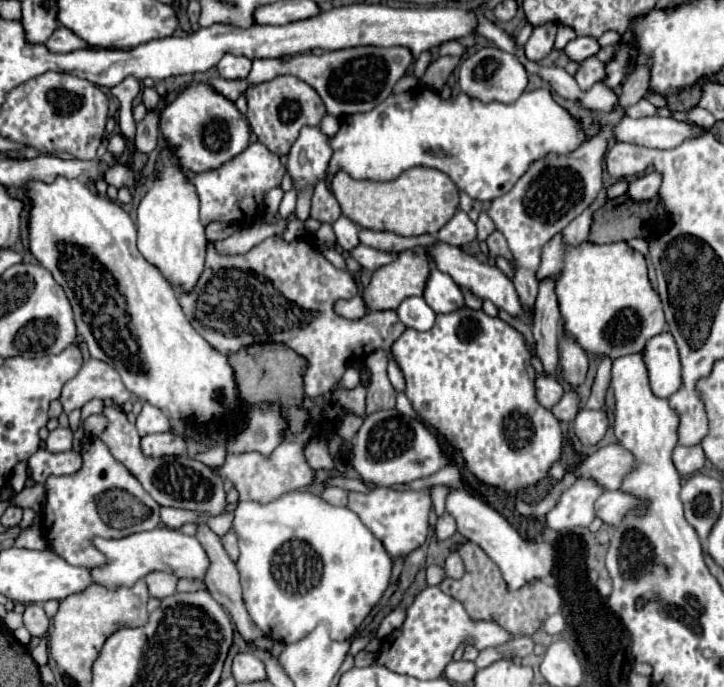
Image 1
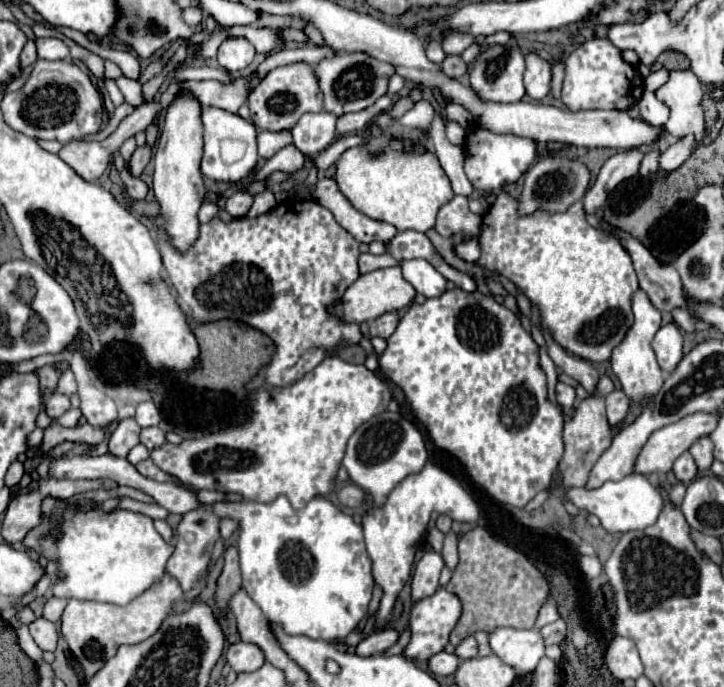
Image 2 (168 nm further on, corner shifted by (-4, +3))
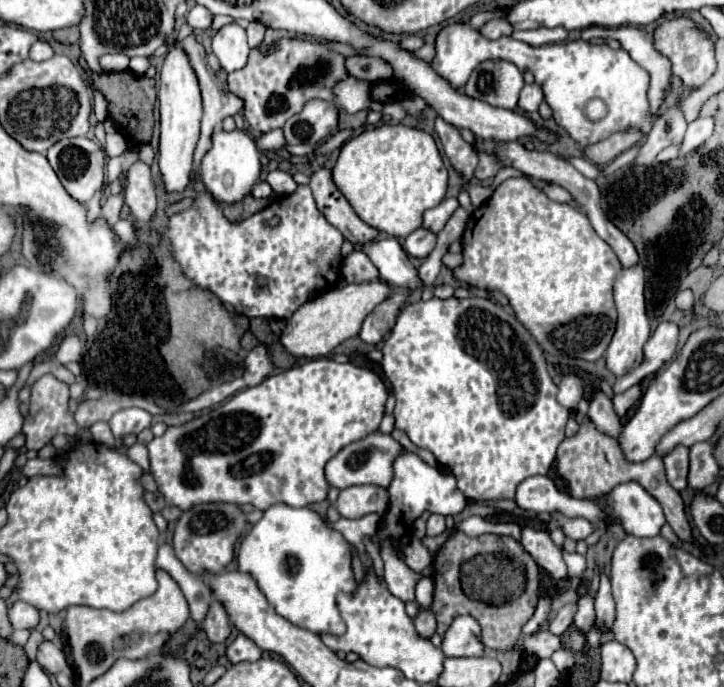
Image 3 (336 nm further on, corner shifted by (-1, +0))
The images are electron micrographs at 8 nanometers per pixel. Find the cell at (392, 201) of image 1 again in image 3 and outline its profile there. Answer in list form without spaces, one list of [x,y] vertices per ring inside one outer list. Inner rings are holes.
[[[406,125],[366,129],[342,145],[332,177],[356,215],[392,237],[408,237],[422,225],[422,213],[436,207],[448,187],[448,171],[430,133]]]

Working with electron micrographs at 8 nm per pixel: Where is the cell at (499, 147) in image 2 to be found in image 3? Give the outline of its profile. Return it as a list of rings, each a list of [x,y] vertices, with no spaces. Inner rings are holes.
[[[482,151],[482,153],[480,153],[480,165],[478,165],[478,169],[476,169],[476,179],[494,177],[498,169],[500,169],[500,163],[498,163],[492,155],[488,155],[488,153]]]

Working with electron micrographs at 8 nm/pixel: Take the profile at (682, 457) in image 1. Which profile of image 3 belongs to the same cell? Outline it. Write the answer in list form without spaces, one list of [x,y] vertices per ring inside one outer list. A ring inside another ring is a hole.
[[[678,445],[674,447],[668,455],[664,455],[664,465],[666,465],[666,477],[668,477],[668,483],[682,491],[688,487],[688,447],[684,445]]]

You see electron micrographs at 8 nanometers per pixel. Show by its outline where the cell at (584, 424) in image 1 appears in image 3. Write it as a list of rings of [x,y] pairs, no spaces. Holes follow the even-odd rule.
[[[634,385],[634,387],[630,387],[628,391],[624,391],[624,393],[620,393],[620,395],[614,395],[612,401],[614,401],[616,413],[618,413],[620,417],[624,417],[624,415],[628,413],[628,409],[636,405],[636,401],[640,399],[640,395],[642,395],[642,387],[640,387],[640,385]]]

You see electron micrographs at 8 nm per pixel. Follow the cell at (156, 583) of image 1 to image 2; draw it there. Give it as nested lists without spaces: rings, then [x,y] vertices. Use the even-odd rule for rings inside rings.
[[[209,506],[205,508],[197,508],[197,510],[191,510],[183,516],[179,528],[177,528],[177,544],[175,544],[175,552],[173,556],[169,558],[167,562],[167,572],[179,582],[181,590],[187,592],[191,590],[197,580],[207,572],[207,566],[209,566],[209,558],[211,558],[211,550],[213,550],[213,544],[215,540],[219,538],[219,522],[221,518],[217,518]]]

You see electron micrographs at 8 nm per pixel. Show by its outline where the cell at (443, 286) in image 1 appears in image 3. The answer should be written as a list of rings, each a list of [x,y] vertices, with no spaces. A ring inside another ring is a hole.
[[[372,239],[362,245],[362,251],[370,257],[370,261],[378,267],[380,277],[386,279],[394,287],[420,287],[418,271],[410,263],[402,245],[394,239]]]

